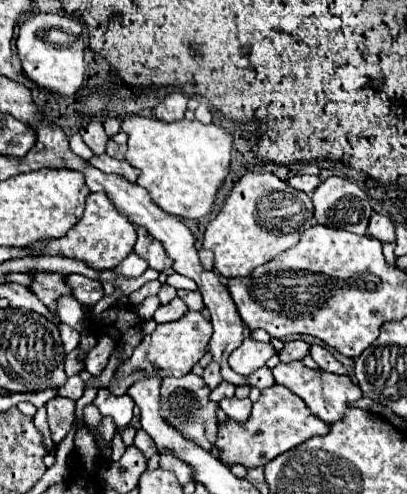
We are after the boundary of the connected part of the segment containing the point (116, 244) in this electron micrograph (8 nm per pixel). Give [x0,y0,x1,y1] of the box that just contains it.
[28,193,136,271]

